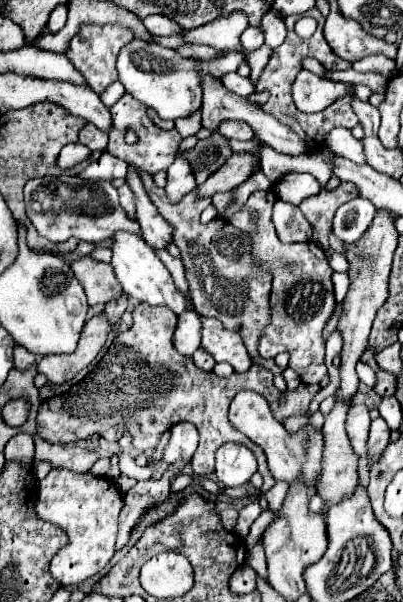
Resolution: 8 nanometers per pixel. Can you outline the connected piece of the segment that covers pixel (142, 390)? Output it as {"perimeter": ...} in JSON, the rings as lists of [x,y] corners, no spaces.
{"perimeter":[[[139,303],[133,309],[133,315],[133,325],[127,331],[117,333],[105,357],[91,371],[91,375],[73,385],[67,393],[41,401],[37,413],[37,435],[49,443],[71,445],[79,439],[89,439],[95,433],[109,443],[117,443],[127,431],[133,439],[133,447],[139,453],[145,453],[157,447],[161,435],[167,429],[179,421],[191,421],[199,431],[199,447],[191,461],[195,475],[213,475],[215,451],[225,441],[235,441],[243,443],[255,453],[259,473],[263,475],[261,493],[267,493],[275,485],[275,479],[267,469],[263,449],[233,429],[229,423],[227,411],[231,399],[243,389],[257,391],[269,401],[273,417],[283,423],[287,417],[305,415],[309,411],[311,399],[319,393],[321,387],[301,383],[295,391],[281,393],[273,385],[273,373],[261,365],[253,365],[247,373],[233,373],[227,379],[219,379],[215,373],[207,373],[195,367],[191,357],[185,357],[175,349],[173,333],[177,327],[177,315],[173,315],[173,311]]]}

